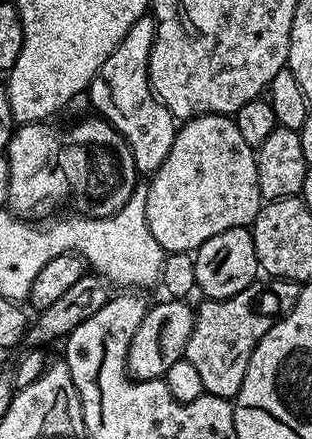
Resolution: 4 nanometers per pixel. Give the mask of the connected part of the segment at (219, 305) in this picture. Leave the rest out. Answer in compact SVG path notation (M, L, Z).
M254 281L239 293L226 299L205 299L202 307L195 311L195 329L191 329L191 337L187 341L184 355L215 355L215 361L223 361L223 393L225 399L236 400L239 389L243 385L243 377L247 373L247 365L251 361L251 353L257 348L257 342L269 332L271 319L261 311L256 311L253 306L261 295L260 282Z

